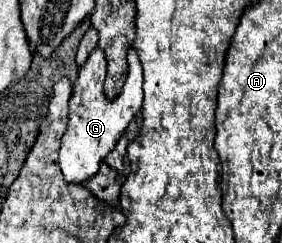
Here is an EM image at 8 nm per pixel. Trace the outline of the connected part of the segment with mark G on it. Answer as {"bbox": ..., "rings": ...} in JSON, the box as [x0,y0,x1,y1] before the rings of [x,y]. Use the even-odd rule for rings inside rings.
{"bbox":[60,47,142,183],"rings":[[[134,47],[128,51],[128,77],[120,95],[112,101],[104,95],[104,81],[107,72],[107,61],[102,50],[94,49],[88,61],[80,67],[74,91],[68,103],[68,129],[60,145],[60,167],[68,183],[84,183],[98,171],[100,161],[114,149],[120,135],[126,131],[132,117],[142,107],[142,65]]]}

